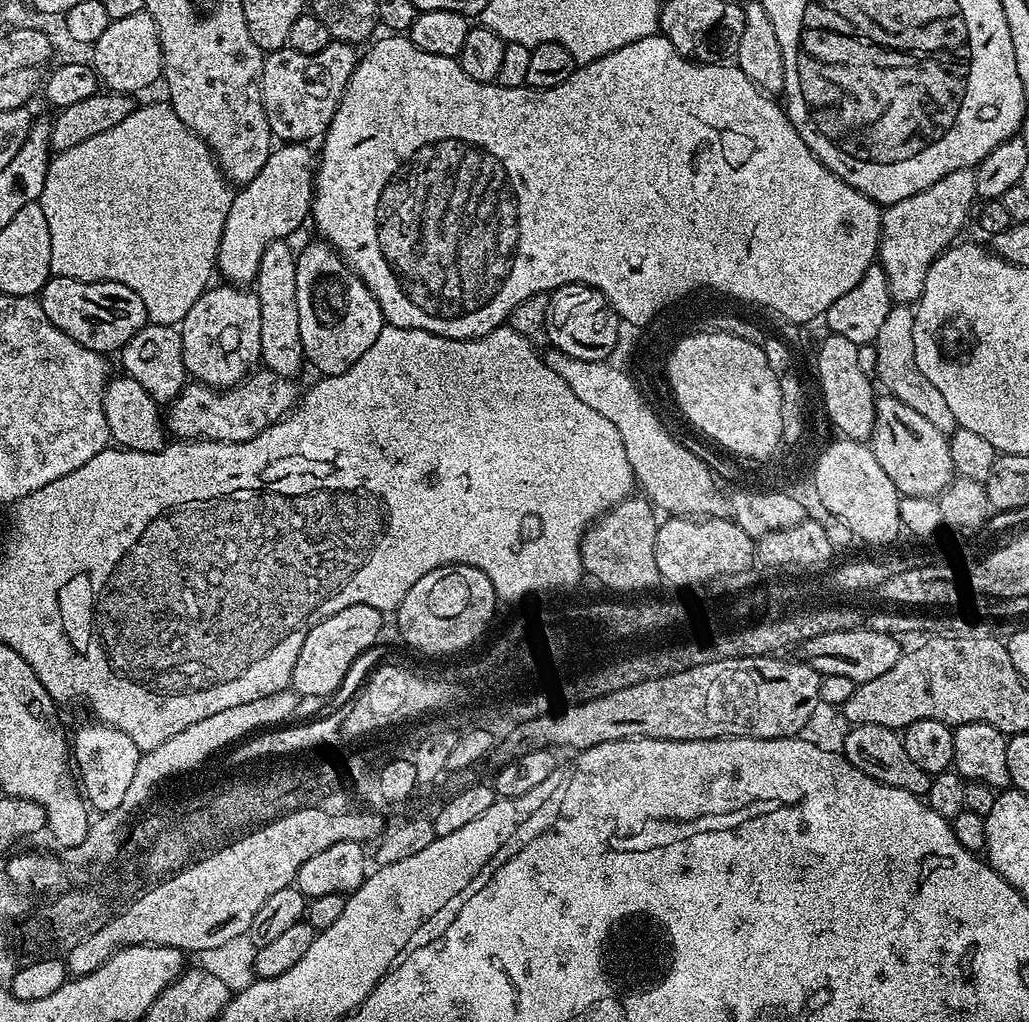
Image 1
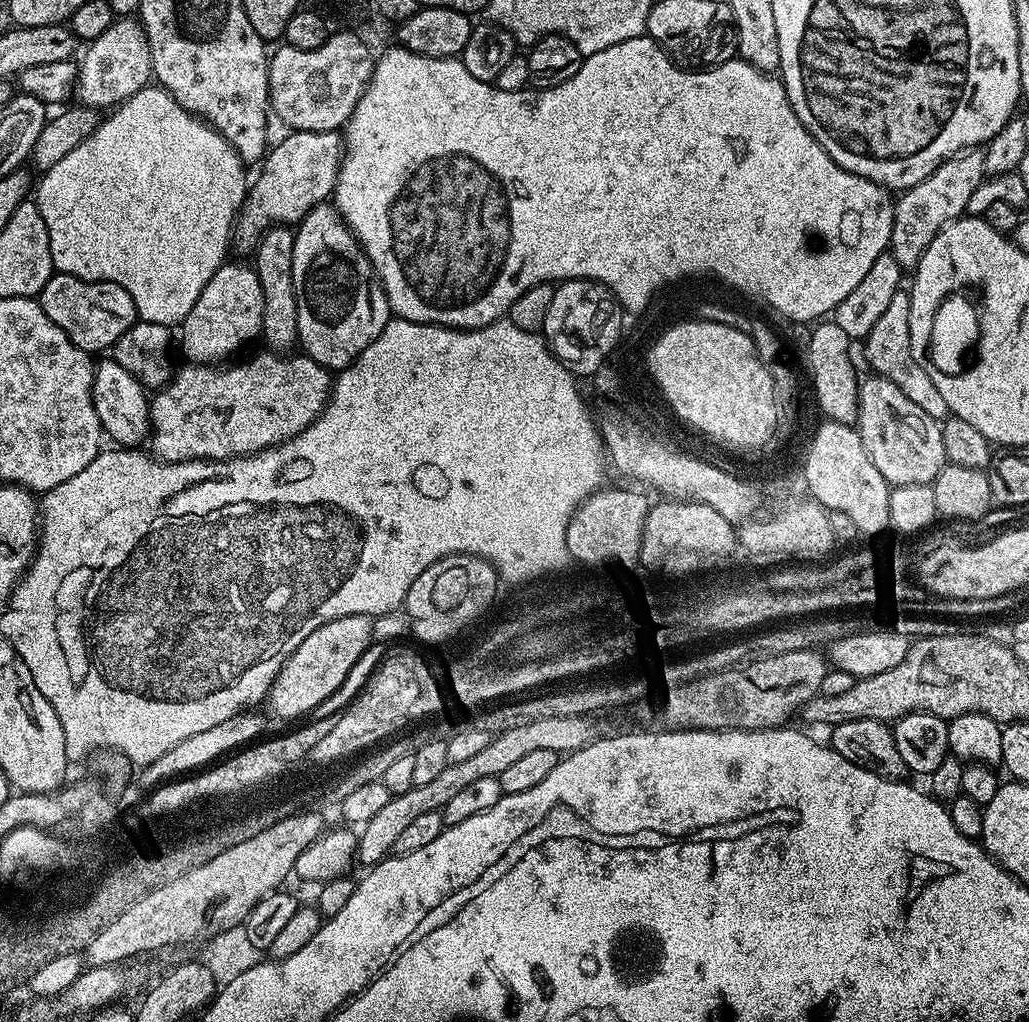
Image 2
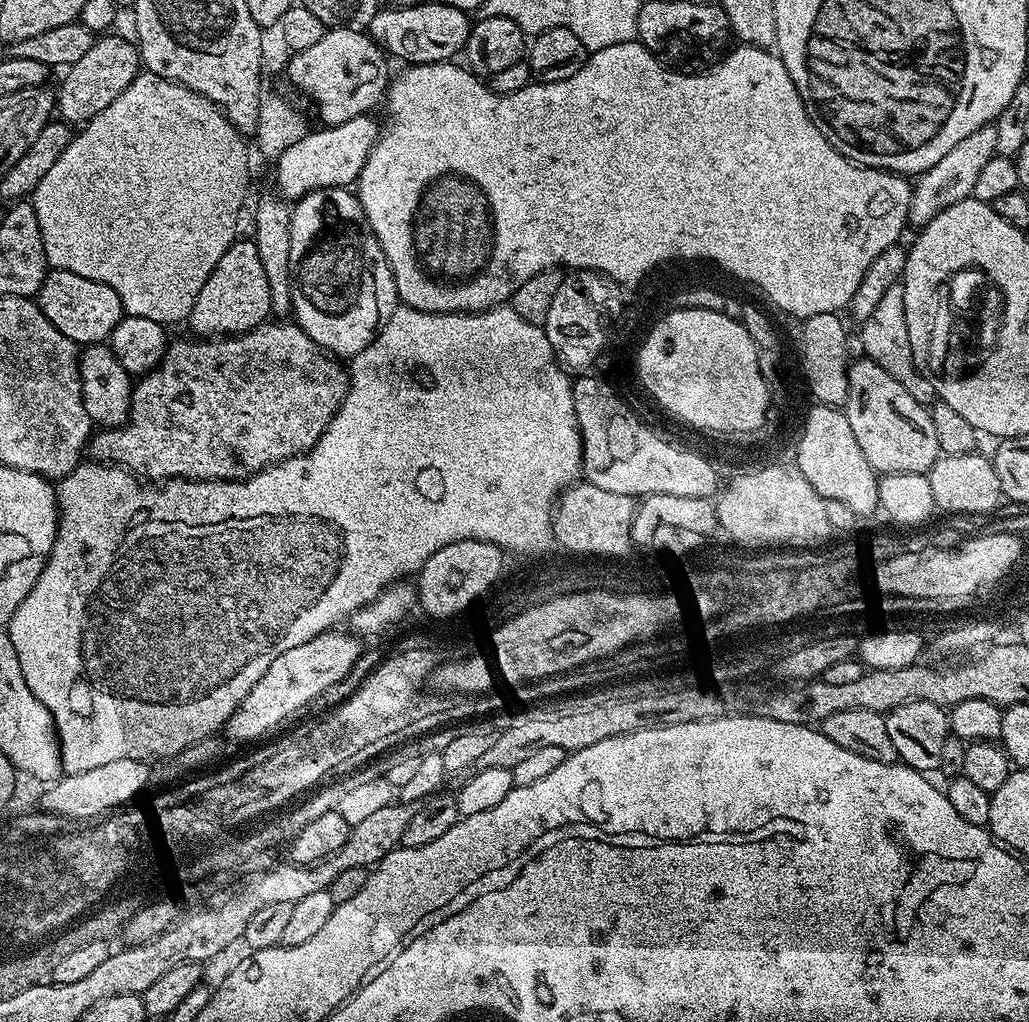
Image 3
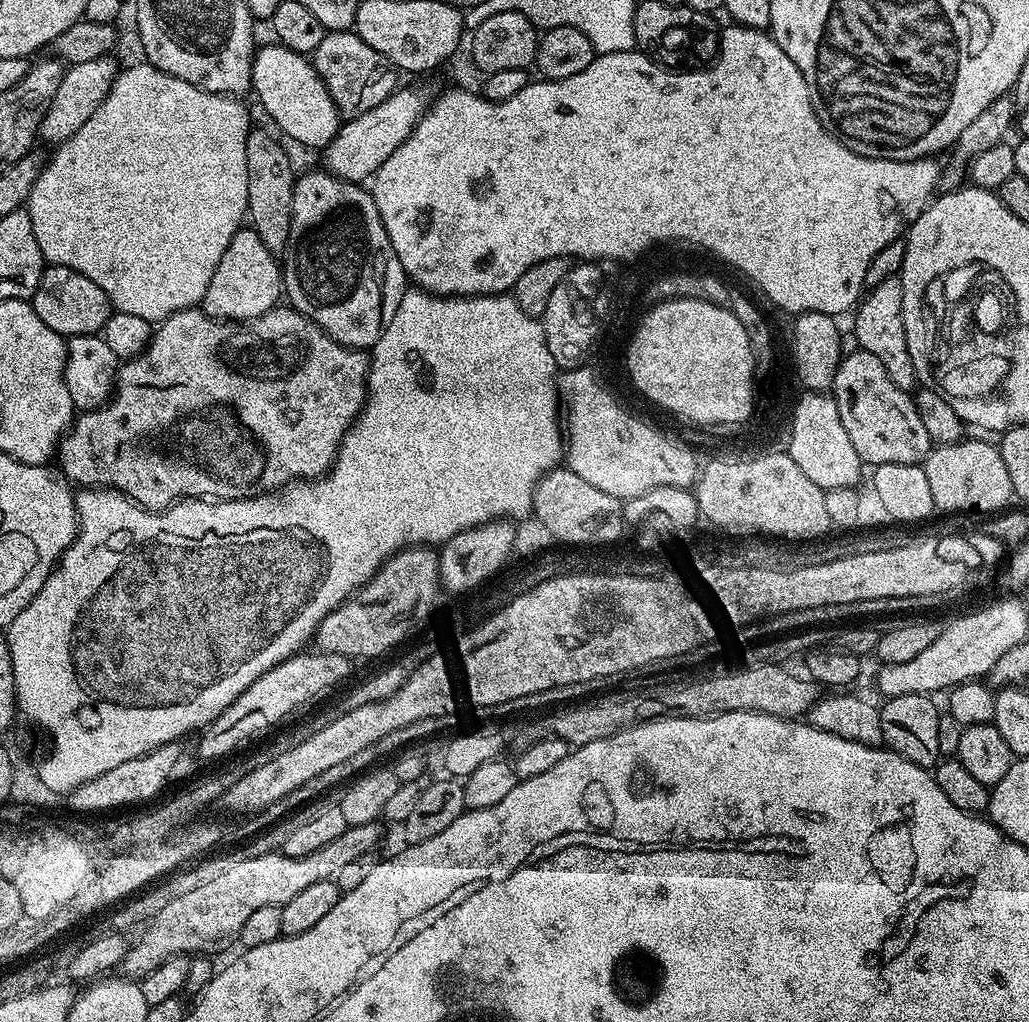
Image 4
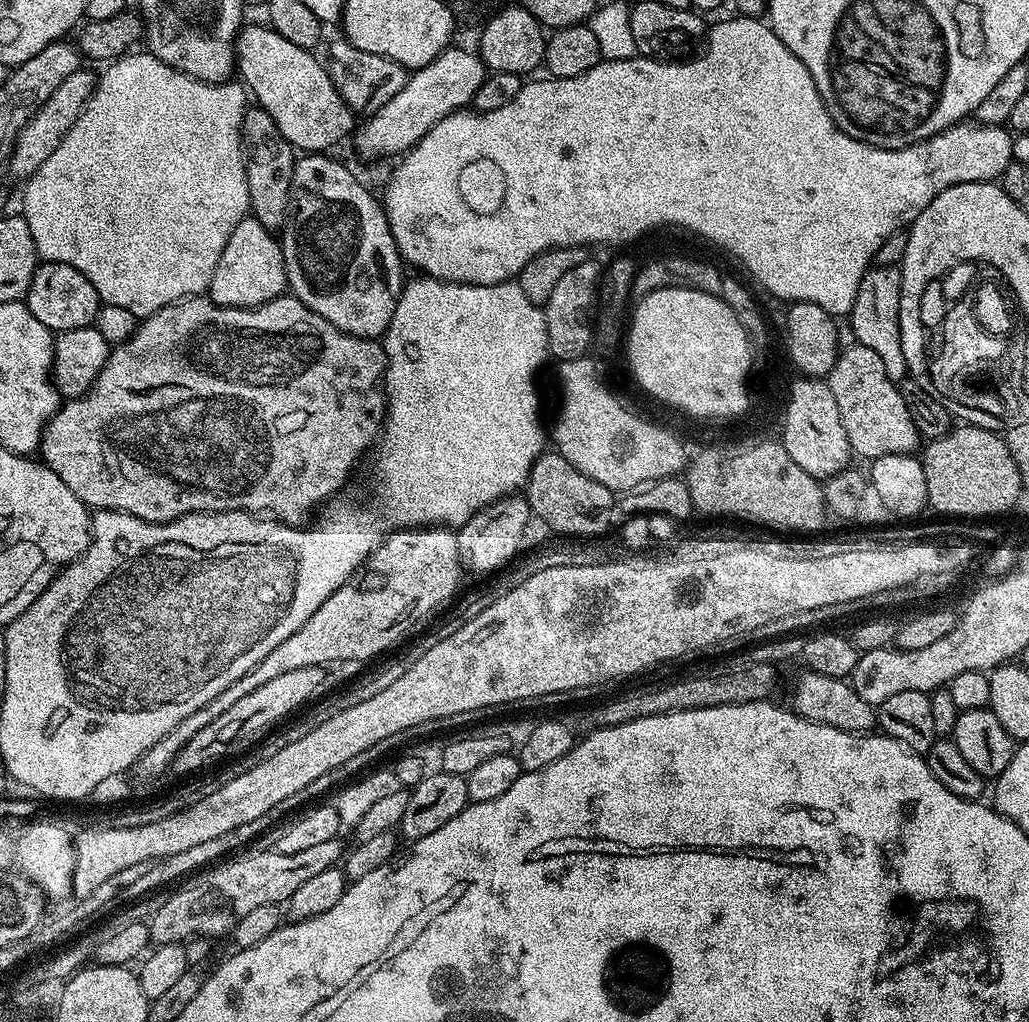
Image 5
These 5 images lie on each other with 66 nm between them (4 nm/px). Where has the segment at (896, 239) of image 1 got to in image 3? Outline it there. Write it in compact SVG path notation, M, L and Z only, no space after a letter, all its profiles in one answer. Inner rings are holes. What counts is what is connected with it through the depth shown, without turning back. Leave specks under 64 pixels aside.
M995 123L982 126L982 130L974 130L967 138L962 138L950 154L945 154L939 162L934 162L930 170L921 172L912 189L912 201L908 211L908 223L912 226L926 226L944 208L954 206L954 202L969 199L977 191L982 170L986 170L986 162L997 155L998 134Z

